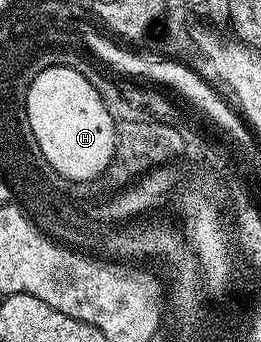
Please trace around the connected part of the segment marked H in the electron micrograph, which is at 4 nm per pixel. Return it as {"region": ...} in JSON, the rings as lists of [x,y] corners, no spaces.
{"region":[[[68,65],[58,69],[48,69],[37,73],[36,79],[29,85],[31,122],[33,133],[39,143],[45,159],[61,175],[74,179],[90,179],[97,177],[109,165],[113,157],[111,149],[111,119],[107,119],[107,111],[103,111],[103,103],[95,99],[95,91],[79,79],[82,70],[78,66]]]}

